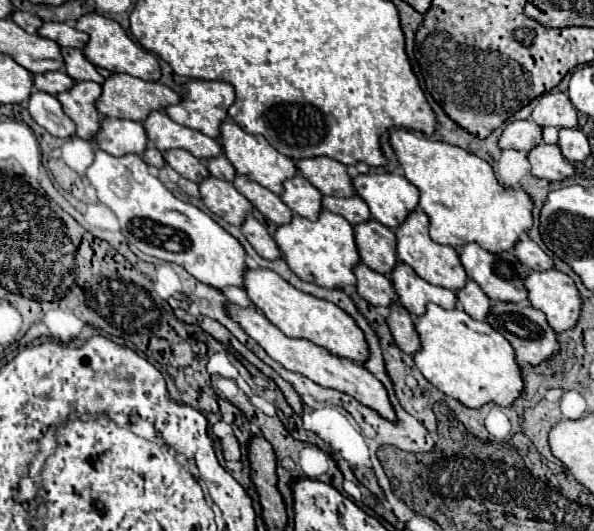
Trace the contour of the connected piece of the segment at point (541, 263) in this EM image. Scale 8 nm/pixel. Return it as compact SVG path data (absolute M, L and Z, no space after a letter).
M519 236L519 242L513 246L513 252L517 256L517 260L529 268L529 270L547 270L553 268L553 260L527 236Z

